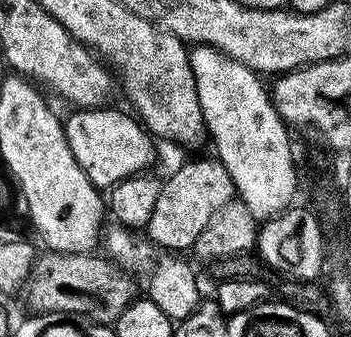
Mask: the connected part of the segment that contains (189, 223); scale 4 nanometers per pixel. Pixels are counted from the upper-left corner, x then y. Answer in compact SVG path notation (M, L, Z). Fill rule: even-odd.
M216 157L187 161L182 168L162 183L160 197L156 200L156 210L144 229L155 247L166 253L186 253L193 248L196 237L204 233L204 228L223 205L235 198L234 182L228 177L228 169Z

